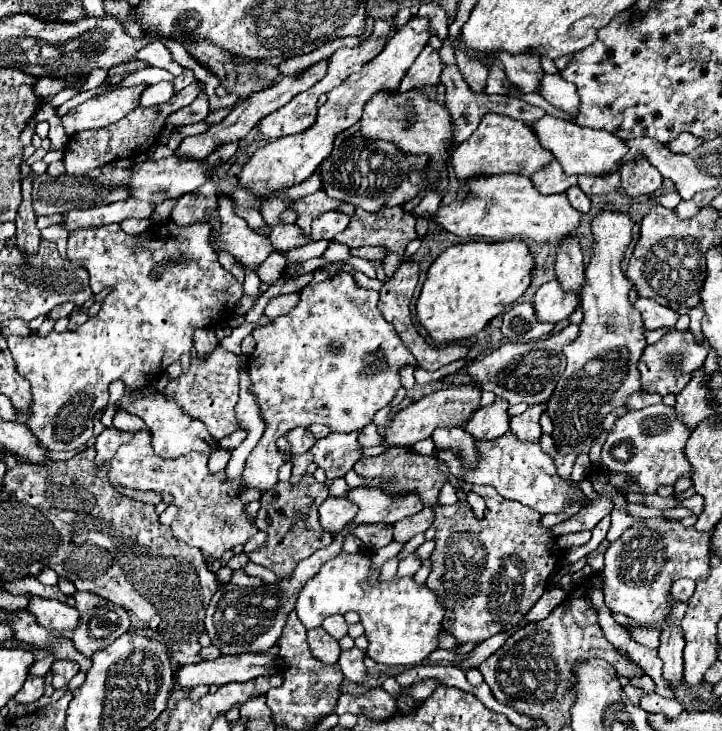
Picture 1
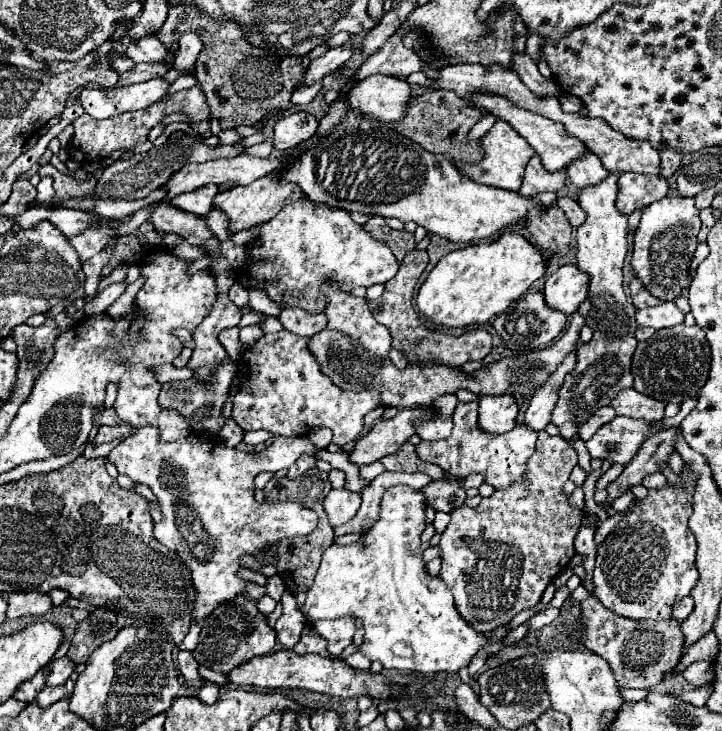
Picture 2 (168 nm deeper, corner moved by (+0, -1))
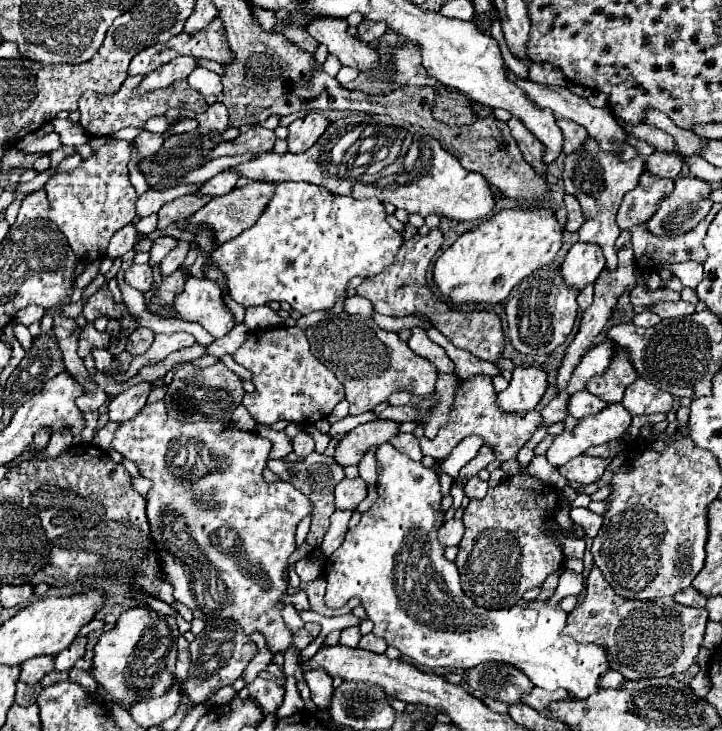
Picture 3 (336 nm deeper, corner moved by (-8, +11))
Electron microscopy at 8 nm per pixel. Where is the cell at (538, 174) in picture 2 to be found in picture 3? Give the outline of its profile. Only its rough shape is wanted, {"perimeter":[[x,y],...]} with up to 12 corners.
{"perimeter":[[510,118],[518,148],[538,174],[548,172],[542,144],[520,120]]}

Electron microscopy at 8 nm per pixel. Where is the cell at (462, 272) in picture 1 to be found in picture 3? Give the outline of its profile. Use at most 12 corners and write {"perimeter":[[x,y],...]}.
{"perimeter":[[502,210],[434,264],[454,304],[498,304],[550,264],[550,210]]}

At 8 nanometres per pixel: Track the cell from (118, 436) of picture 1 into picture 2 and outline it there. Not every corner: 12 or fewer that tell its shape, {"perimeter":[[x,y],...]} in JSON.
{"perimeter":[[126,422],[100,426],[92,444],[104,444],[128,434]]}

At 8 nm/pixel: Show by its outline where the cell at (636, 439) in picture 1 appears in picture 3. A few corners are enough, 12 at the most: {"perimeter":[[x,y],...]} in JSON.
{"perimeter":[[620,402],[562,432],[546,460],[562,466],[590,446],[622,440],[632,414]]}

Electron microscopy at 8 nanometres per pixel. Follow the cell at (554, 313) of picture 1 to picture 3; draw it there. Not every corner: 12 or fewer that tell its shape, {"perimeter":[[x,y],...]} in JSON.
{"perimeter":[[576,242],[560,272],[568,288],[594,284],[606,266],[596,244]]}

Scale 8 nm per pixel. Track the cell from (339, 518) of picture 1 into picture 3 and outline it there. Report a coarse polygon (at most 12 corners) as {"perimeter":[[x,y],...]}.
{"perimeter":[[344,478],[334,496],[338,510],[356,510],[366,498],[362,478]]}

